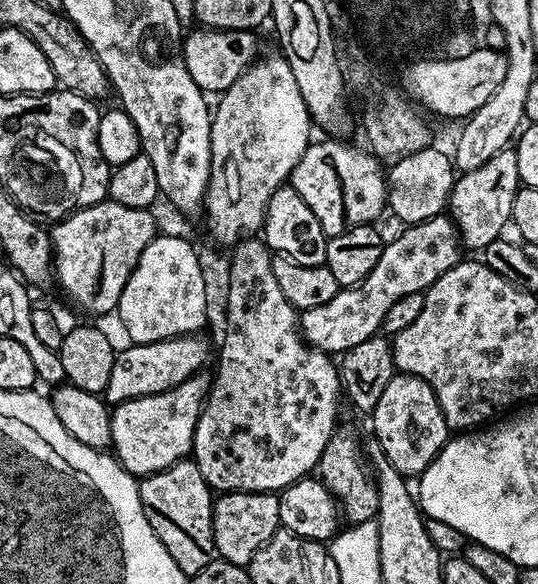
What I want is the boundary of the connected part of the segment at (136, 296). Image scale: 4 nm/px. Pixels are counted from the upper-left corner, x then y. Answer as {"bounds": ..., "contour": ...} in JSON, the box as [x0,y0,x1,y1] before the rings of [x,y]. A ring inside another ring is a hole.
{"bounds":[115,236,209,344],"contour":[[[154,236],[152,242],[143,250],[135,270],[127,278],[127,286],[123,286],[123,294],[115,312],[116,315],[121,315],[121,324],[130,336],[128,339],[134,344],[150,344],[176,336],[200,333],[200,328],[209,316],[209,296],[205,293],[205,272],[201,269],[201,260],[197,257],[196,250],[181,236]]]}

